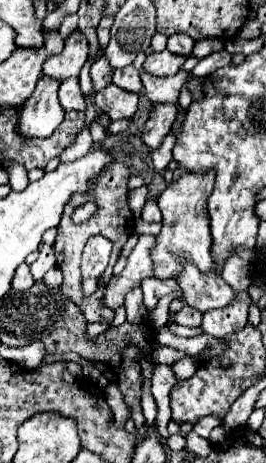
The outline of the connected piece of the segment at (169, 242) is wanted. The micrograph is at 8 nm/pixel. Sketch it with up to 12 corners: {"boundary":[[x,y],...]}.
{"boundary":[[187,172],[157,198],[155,276],[175,278],[185,252],[213,272],[207,198],[215,172]]}

